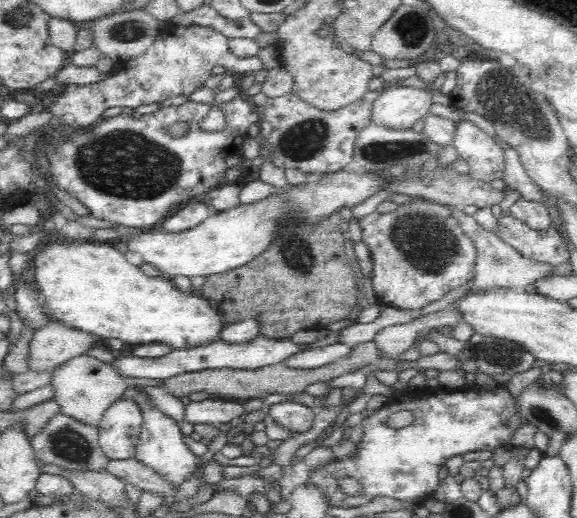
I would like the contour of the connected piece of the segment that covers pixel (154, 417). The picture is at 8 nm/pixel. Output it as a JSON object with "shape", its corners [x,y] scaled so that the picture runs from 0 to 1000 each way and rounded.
{"shape":[[[239,757],[232,764],[232,774],[243,782],[248,797],[248,819],[243,834],[243,847],[231,873],[231,882],[237,890],[262,903],[272,919],[293,934],[302,946],[308,944],[319,931],[328,929],[338,915],[343,903],[355,902],[352,888],[338,878],[317,853],[317,836],[310,828],[310,820],[300,809],[269,790],[251,774],[248,757]]]}

